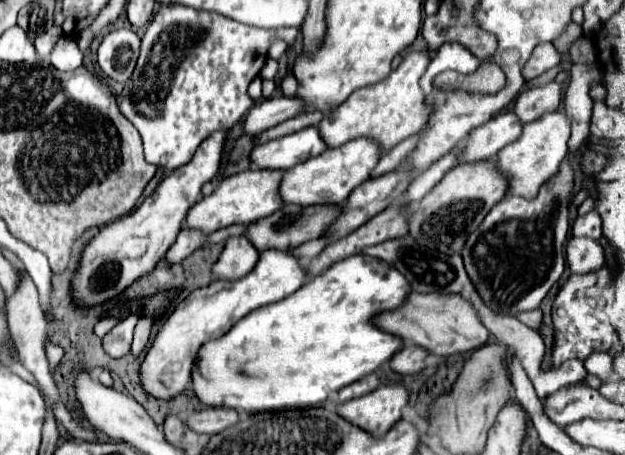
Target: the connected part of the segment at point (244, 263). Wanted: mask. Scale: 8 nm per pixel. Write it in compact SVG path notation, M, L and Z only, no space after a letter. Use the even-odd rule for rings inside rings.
M230 237L226 241L226 247L224 247L220 259L212 267L214 277L230 279L230 281L240 279L254 269L254 265L258 263L258 257L260 257L260 253L258 253L258 249L254 249L252 241L248 241L246 237Z

